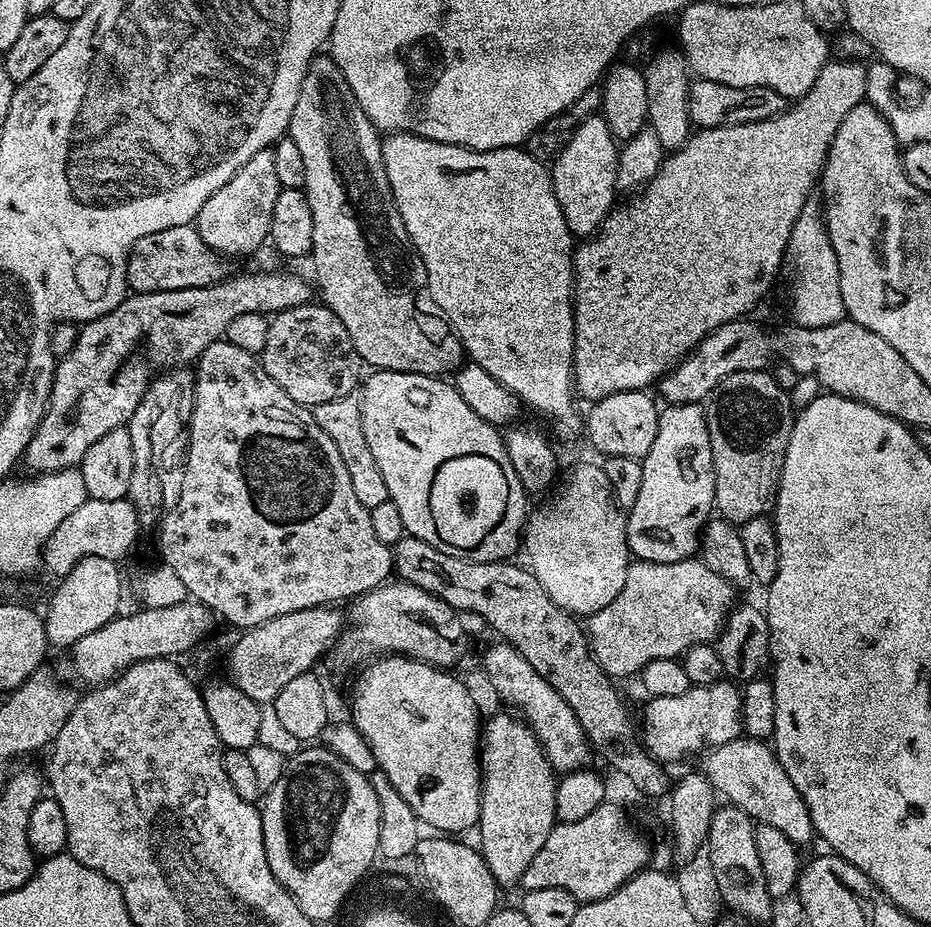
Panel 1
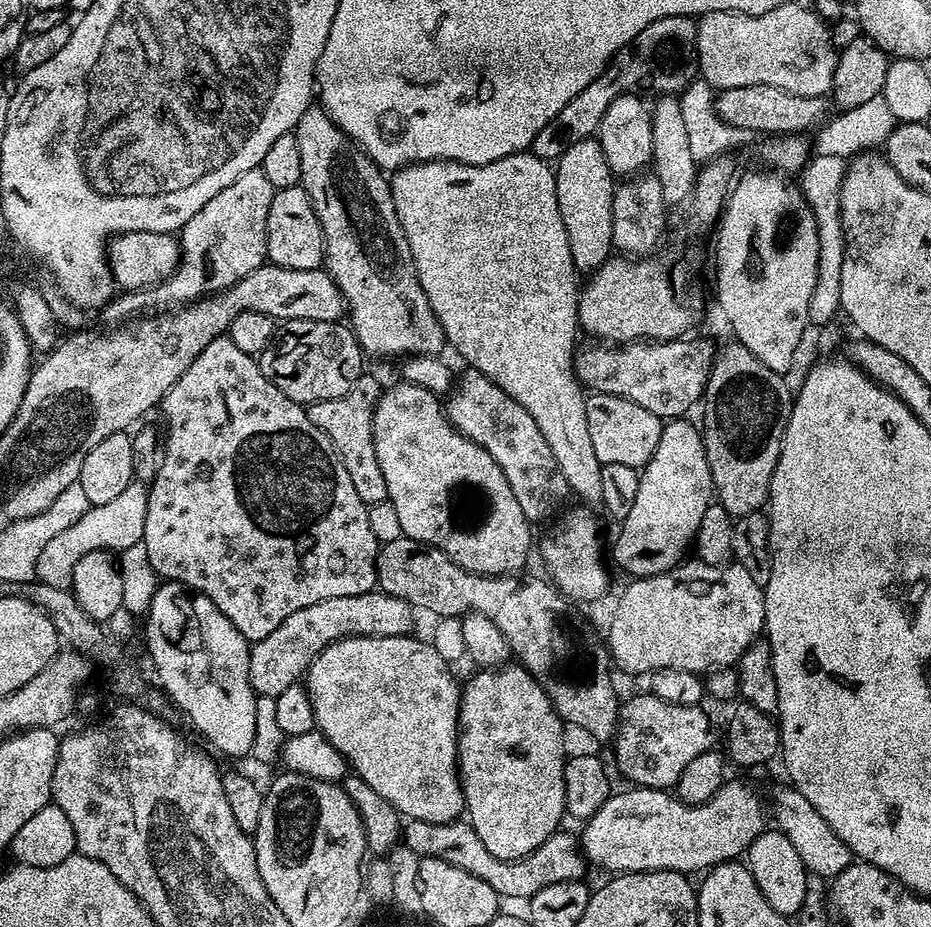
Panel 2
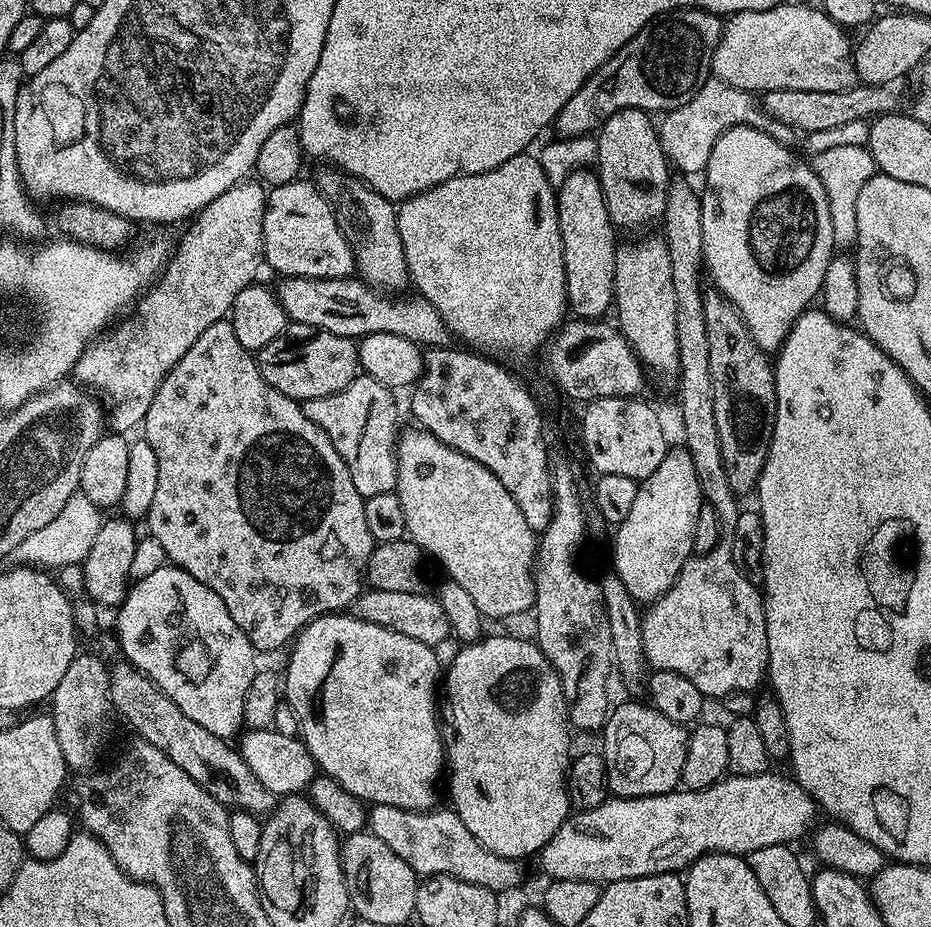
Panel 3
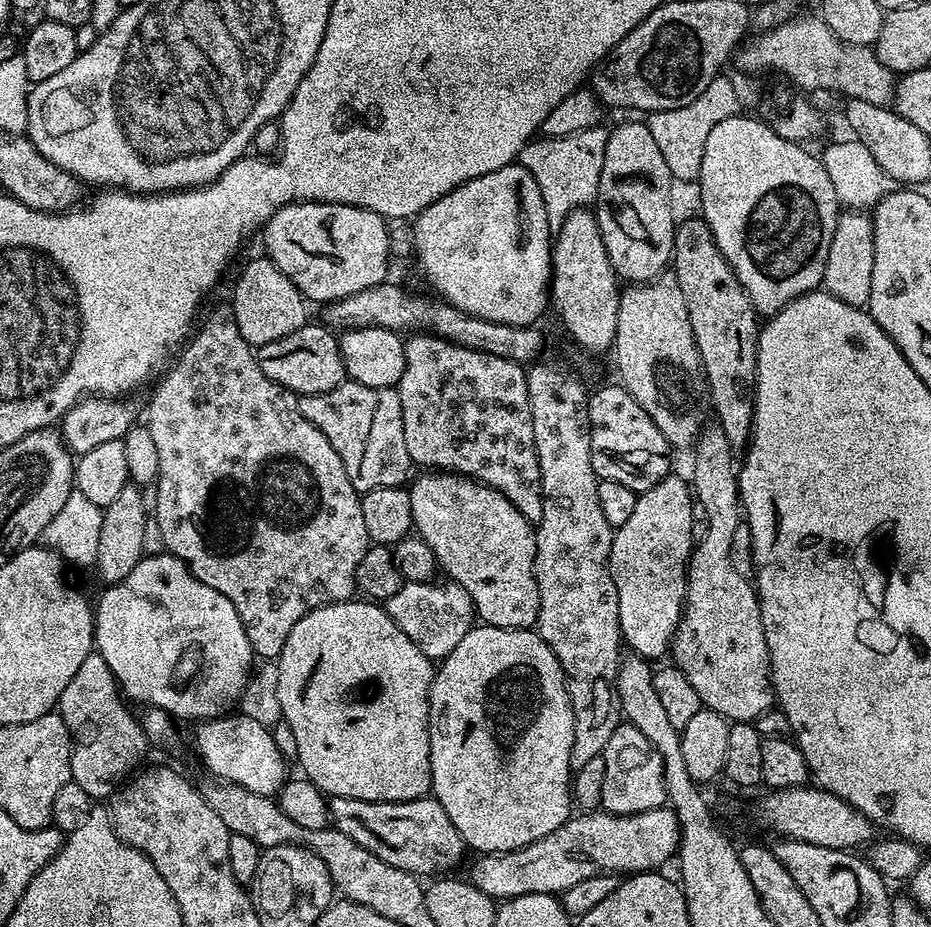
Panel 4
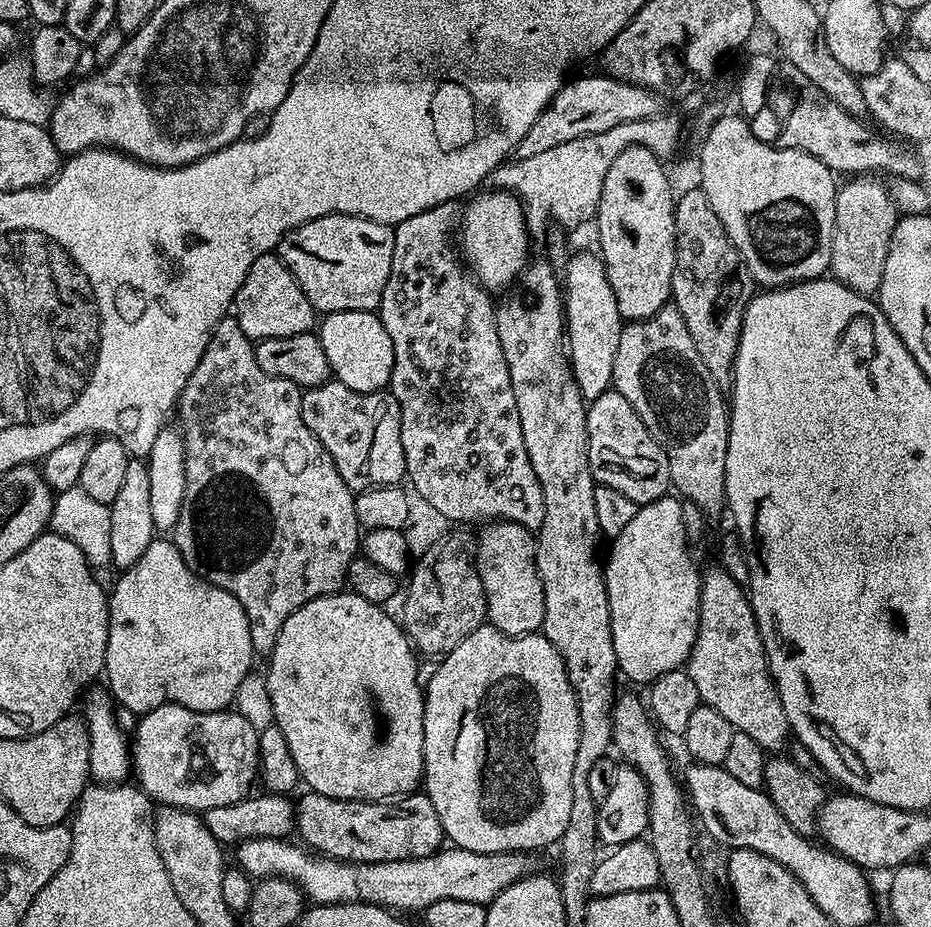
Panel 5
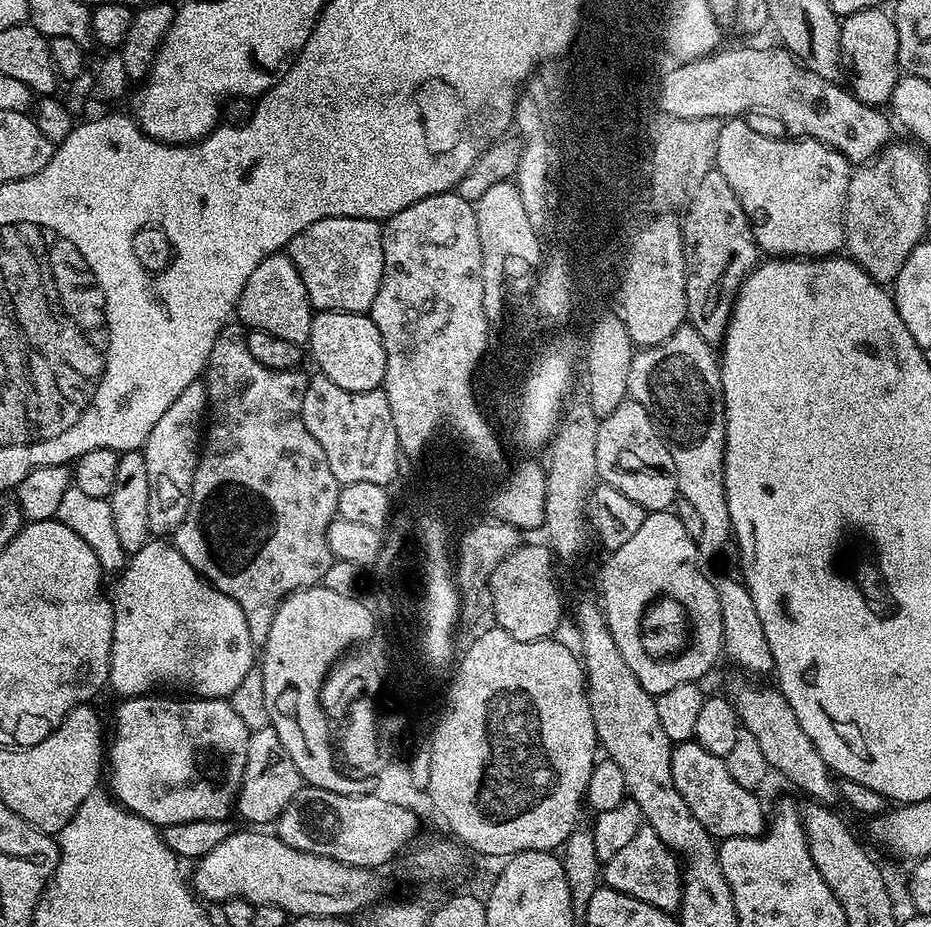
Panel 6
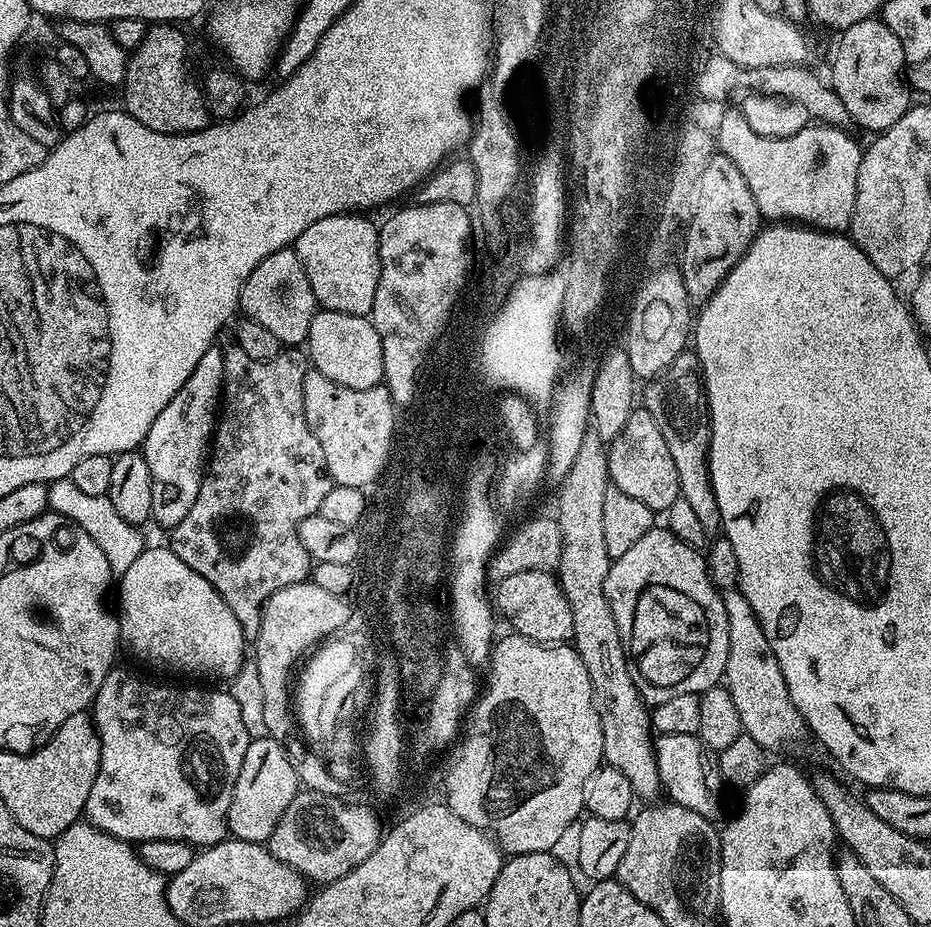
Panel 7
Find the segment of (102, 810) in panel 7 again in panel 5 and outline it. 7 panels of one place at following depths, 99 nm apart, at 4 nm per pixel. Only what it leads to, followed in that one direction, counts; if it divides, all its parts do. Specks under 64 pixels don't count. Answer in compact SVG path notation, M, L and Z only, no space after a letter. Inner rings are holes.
M163 704L143 713L136 724L136 737L131 737L131 767L134 780L149 801L170 808L187 808L203 814L214 806L230 806L245 799L253 791L252 783L258 780L258 729L250 726L235 710L199 712L181 704Z

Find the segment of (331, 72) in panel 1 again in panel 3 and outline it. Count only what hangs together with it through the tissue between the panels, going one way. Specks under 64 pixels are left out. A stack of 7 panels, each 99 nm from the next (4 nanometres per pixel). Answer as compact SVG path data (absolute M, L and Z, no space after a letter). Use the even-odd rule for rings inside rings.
M331 166L323 170L325 172L320 177L315 177L314 183L328 200L332 211L336 213L338 226L352 245L359 279L385 294L396 294L407 289L410 277L402 250L402 238L396 225L397 205L382 194L378 194L370 185L364 184L346 172Z

